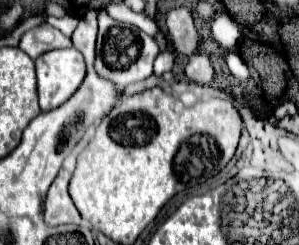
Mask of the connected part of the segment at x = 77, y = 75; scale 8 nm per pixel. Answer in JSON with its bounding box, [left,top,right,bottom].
[36,46,86,112]

